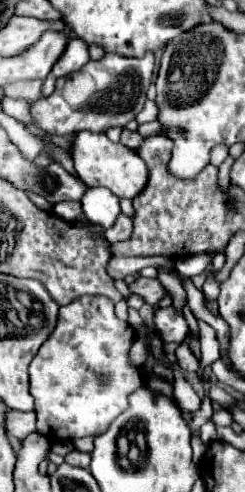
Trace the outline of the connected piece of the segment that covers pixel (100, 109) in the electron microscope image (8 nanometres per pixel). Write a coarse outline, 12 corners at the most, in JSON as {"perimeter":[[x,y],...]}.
{"perimeter":[[104,53],[88,73],[104,91],[72,107],[62,89],[32,103],[36,127],[54,135],[104,133],[142,111],[154,55]]}

